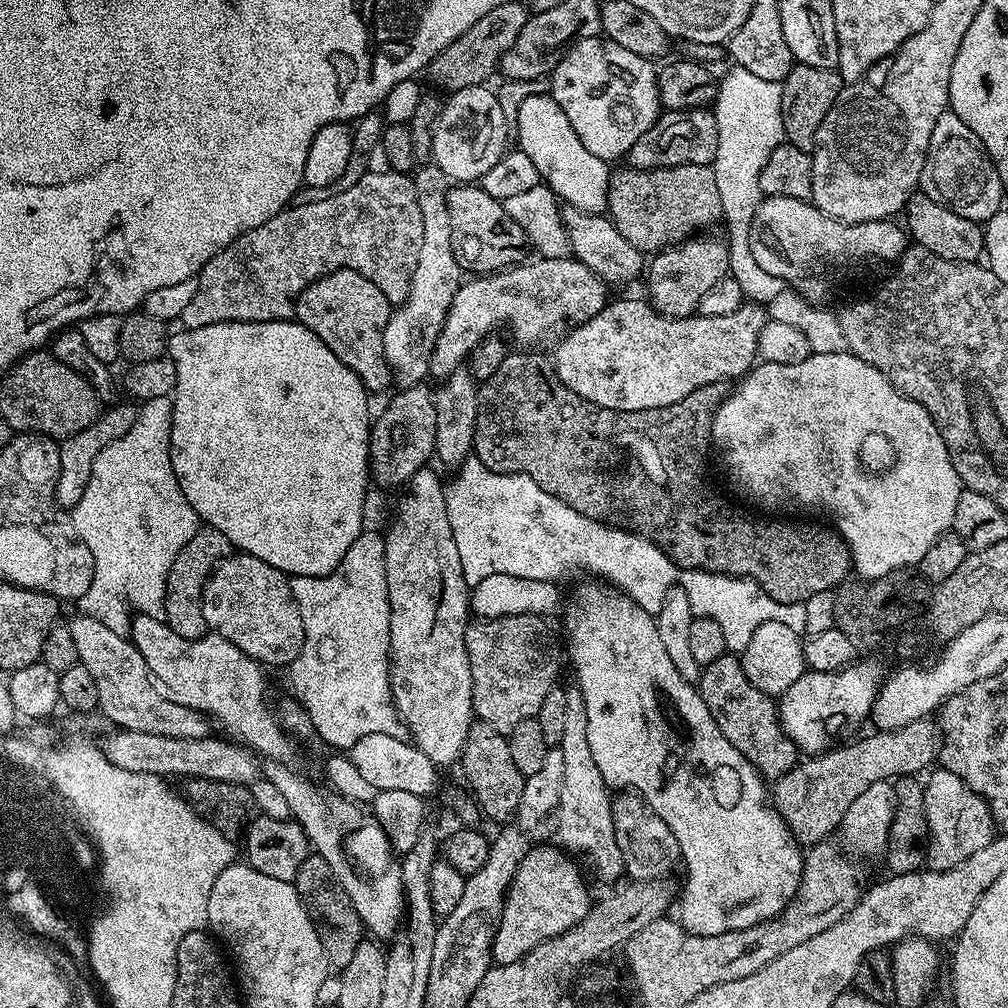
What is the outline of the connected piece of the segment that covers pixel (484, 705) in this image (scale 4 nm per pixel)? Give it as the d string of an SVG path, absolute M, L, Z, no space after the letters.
M514 614L493 620L477 619L466 630L466 654L470 662L472 679L472 710L475 719L502 733L509 733L518 722L539 717L546 694L557 687L556 675L560 672L562 648L556 645L556 636L548 629L547 619L530 614Z

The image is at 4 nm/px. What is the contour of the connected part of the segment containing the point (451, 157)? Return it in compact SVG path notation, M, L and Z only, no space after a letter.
M488 86L463 88L451 93L446 103L440 109L440 117L434 130L431 159L443 170L445 176L452 182L476 182L483 178L490 166L494 166L504 155L508 136L510 140L510 124L502 114L502 106L498 106L496 92Z

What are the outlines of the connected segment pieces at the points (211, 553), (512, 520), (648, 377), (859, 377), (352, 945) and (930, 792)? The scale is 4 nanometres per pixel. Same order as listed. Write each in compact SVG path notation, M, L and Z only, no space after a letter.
M207 526L201 528L178 550L178 558L174 558L174 566L170 566L170 574L166 578L166 594L164 595L164 607L162 619L165 624L178 634L178 638L197 640L209 631L206 618L200 609L200 603L204 597L204 587L216 569L217 564L233 551L233 546L226 538L226 534L218 534L218 530Z
M474 454L457 467L454 474L456 477L452 481L449 479L444 489L444 501L446 514L450 518L450 530L454 530L454 546L458 546L462 574L468 585L482 582L492 574L560 582L563 576L581 568L625 592L634 603L642 606L642 610L654 617L662 610L669 592L677 587L676 564L654 541L641 536L639 531L623 532L620 528L607 528L607 523L578 514L578 510L547 492L534 477L524 476L521 472L491 472Z
M613 299L594 318L575 325L573 332L557 346L554 371L574 394L603 408L619 412L669 408L674 402L682 402L686 394L694 394L694 390L743 377L757 363L758 338L765 323L765 309L751 302L741 304L734 314L693 314L675 320L656 311L647 299Z
M849 351L812 352L802 362L793 364L757 363L736 386L733 392L731 389L725 395L712 414L711 443L715 451L716 448L720 451L725 466L754 503L762 504L772 510L784 510L783 515L788 518L800 518L796 517L800 515L825 516L829 520L827 523L838 533L839 539L852 551L852 564L856 567L856 572L860 575L857 577L861 581L877 580L891 572L908 570L919 565L922 554L926 554L926 550L930 550L932 543L951 529L954 522L954 509L958 507L962 485L958 478L958 470L954 470L954 462L950 462L946 442L942 442L942 434L933 422L931 414L918 402L903 396L870 362L862 362L860 356L855 356Z
M309 854L306 862L298 866L295 881L298 894L318 930L318 938L322 942L324 957L333 969L343 970L354 958L360 941L365 939L364 923L358 918L358 910L354 910L354 902L346 894L346 890L338 882L334 870L330 870L330 862L326 858Z
M937 767L932 774L924 784L924 809L928 819L926 864L931 871L945 872L966 862L970 854L985 848L997 835L998 829L988 803L974 794L974 790L970 790L958 774L950 774L950 770L941 767Z

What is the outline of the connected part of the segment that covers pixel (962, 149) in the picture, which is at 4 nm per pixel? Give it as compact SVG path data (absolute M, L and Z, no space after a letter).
M945 110L942 118L934 122L934 134L930 134L930 146L920 175L920 188L923 195L954 210L954 214L977 222L987 222L995 212L1001 211L1003 204L1000 203L1006 196L998 170L978 134L951 110Z

